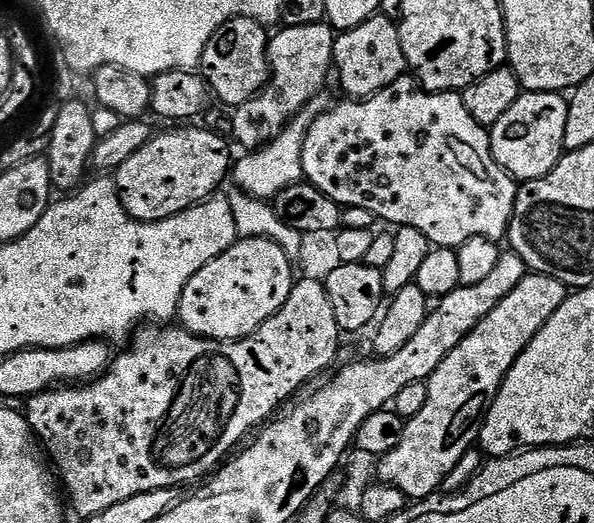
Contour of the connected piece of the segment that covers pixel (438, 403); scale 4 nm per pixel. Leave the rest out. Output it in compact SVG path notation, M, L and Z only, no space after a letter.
M529 274L515 289L509 290L509 294L505 294L505 298L501 298L501 302L493 306L493 310L489 310L489 314L485 314L485 318L481 318L477 326L473 326L469 335L461 338L461 342L457 342L457 346L449 350L441 366L433 370L433 374L425 382L427 393L423 396L423 405L403 425L401 442L397 442L397 446L393 446L389 454L378 457L378 479L404 492L411 502L436 495L442 489L445 474L449 474L449 470L453 470L453 466L457 466L457 462L461 462L465 453L472 451L473 445L478 441L481 421L490 408L491 401L495 399L505 374L523 353L525 346L529 346L541 326L545 326L545 322L549 322L549 318L553 318L555 311L567 301L568 295L567 285L560 280L538 274Z

